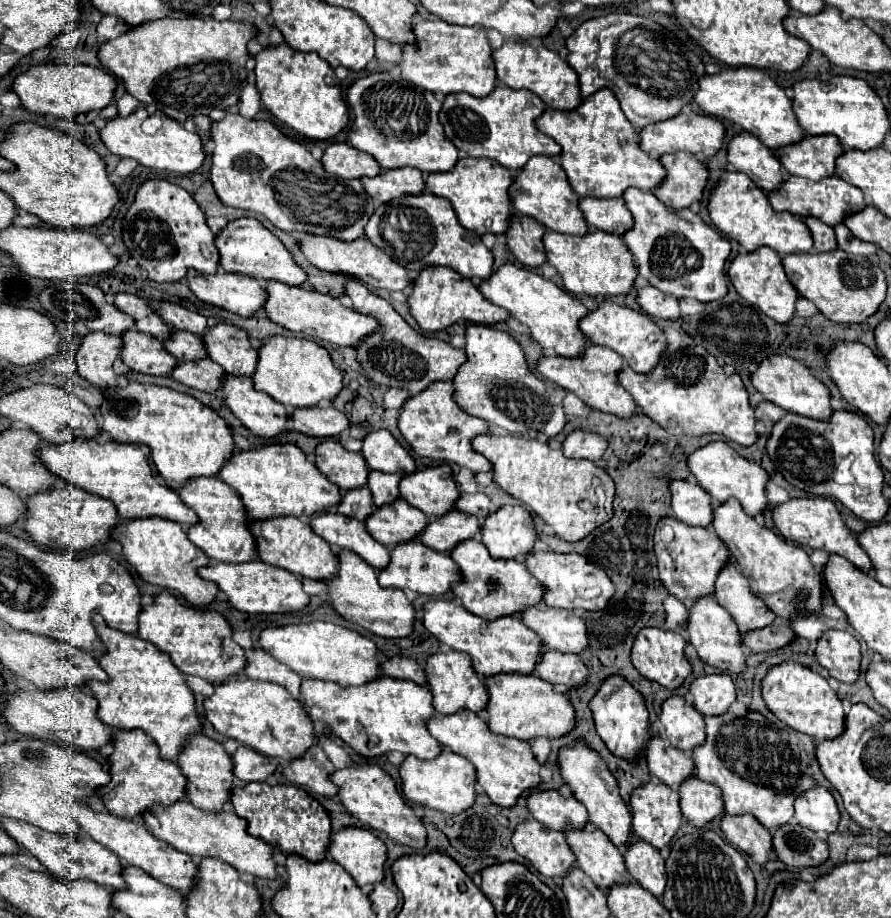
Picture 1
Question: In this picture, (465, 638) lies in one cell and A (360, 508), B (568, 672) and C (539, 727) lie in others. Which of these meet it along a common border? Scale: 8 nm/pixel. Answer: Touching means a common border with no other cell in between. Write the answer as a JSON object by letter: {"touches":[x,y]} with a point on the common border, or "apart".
{"A":"apart","B":{"touches":[537,661]},"C":{"touches":[508,673]}}

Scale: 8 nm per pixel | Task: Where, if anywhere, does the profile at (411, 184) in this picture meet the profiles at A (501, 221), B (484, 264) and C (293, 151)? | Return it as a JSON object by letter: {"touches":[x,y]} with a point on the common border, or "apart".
{"A":{"touches":[424,183]},"B":{"touches":[409,195]},"C":{"touches":[367,192]}}

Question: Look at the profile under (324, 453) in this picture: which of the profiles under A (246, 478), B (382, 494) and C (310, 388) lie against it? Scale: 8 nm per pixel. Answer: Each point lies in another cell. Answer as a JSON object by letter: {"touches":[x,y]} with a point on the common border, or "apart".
{"A":{"touches":[326,476]},"B":{"touches":[367,477]},"C":"apart"}

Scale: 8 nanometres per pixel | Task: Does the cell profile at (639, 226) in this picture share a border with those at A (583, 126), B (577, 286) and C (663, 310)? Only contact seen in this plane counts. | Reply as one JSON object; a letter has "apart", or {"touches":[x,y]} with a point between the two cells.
{"A":{"touches":[637,188]},"B":{"touches":[630,253]},"C":{"touches":[664,292]}}

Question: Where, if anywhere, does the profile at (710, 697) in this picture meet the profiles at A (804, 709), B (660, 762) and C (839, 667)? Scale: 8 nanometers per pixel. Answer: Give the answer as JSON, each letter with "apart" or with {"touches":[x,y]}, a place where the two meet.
{"A":"apart","B":"apart","C":"apart"}

